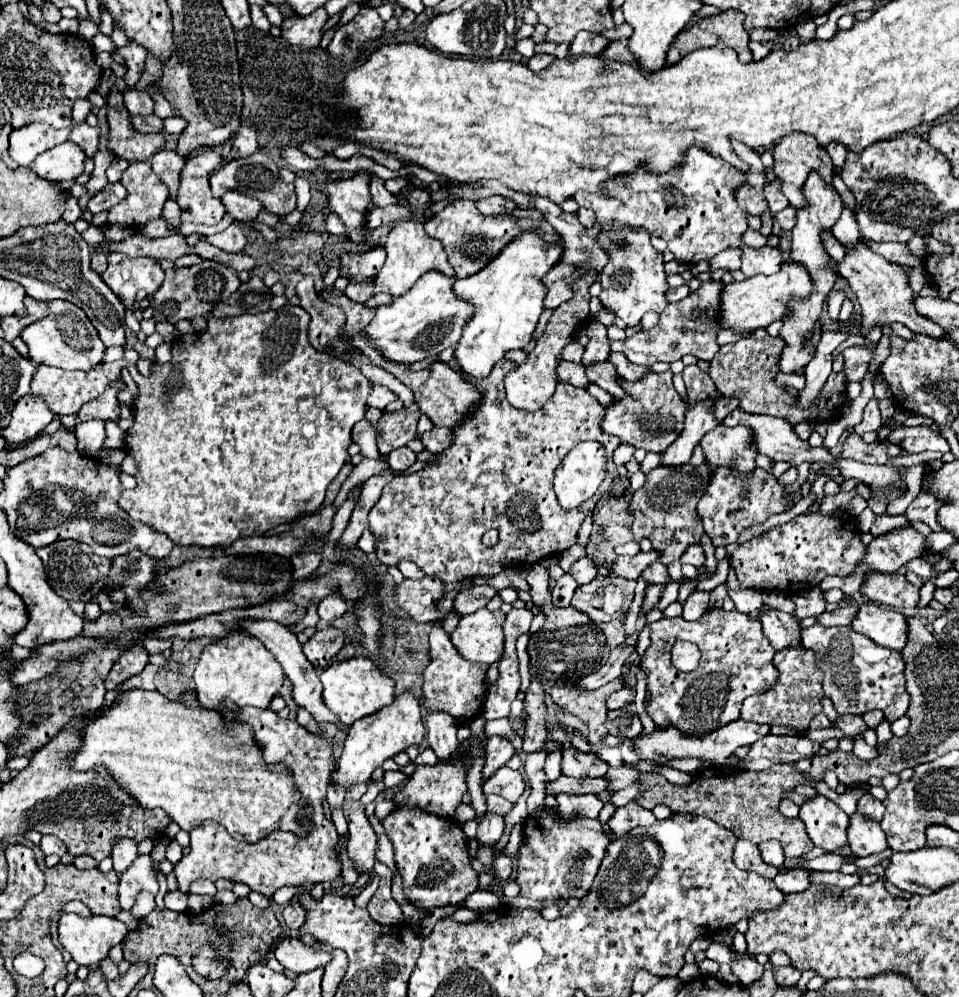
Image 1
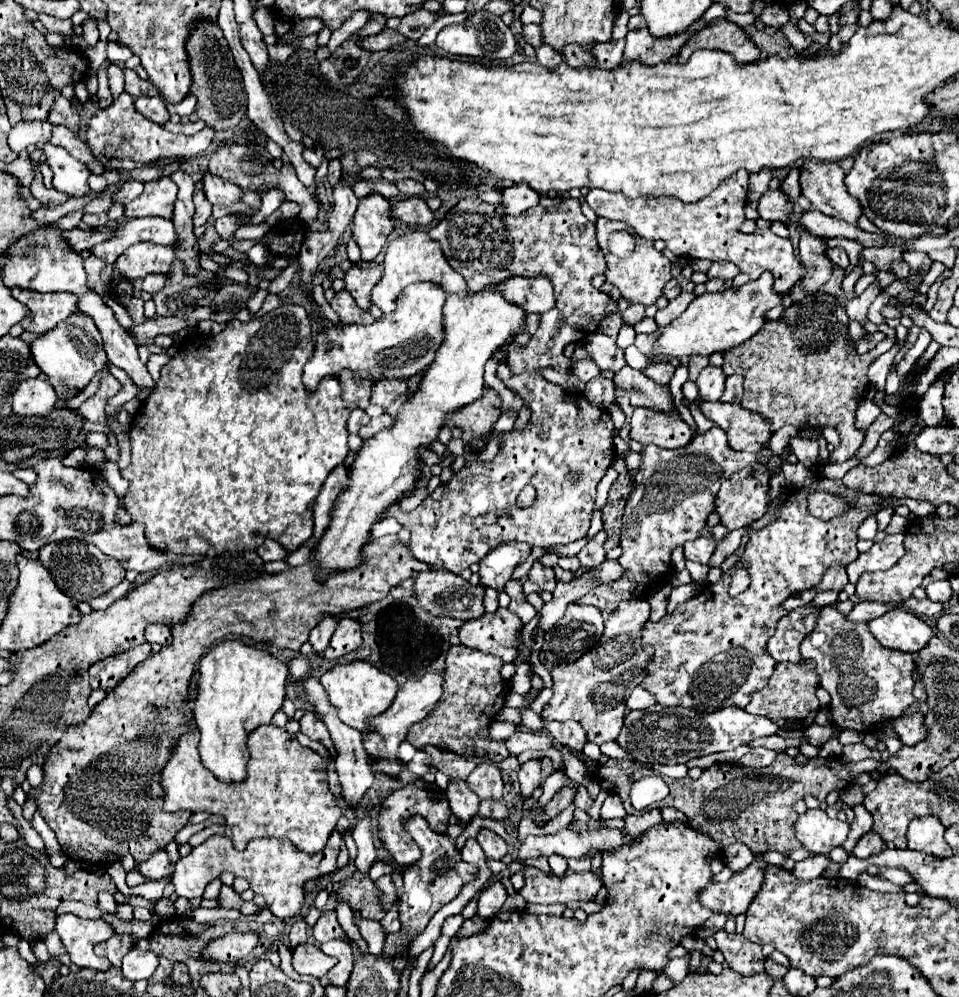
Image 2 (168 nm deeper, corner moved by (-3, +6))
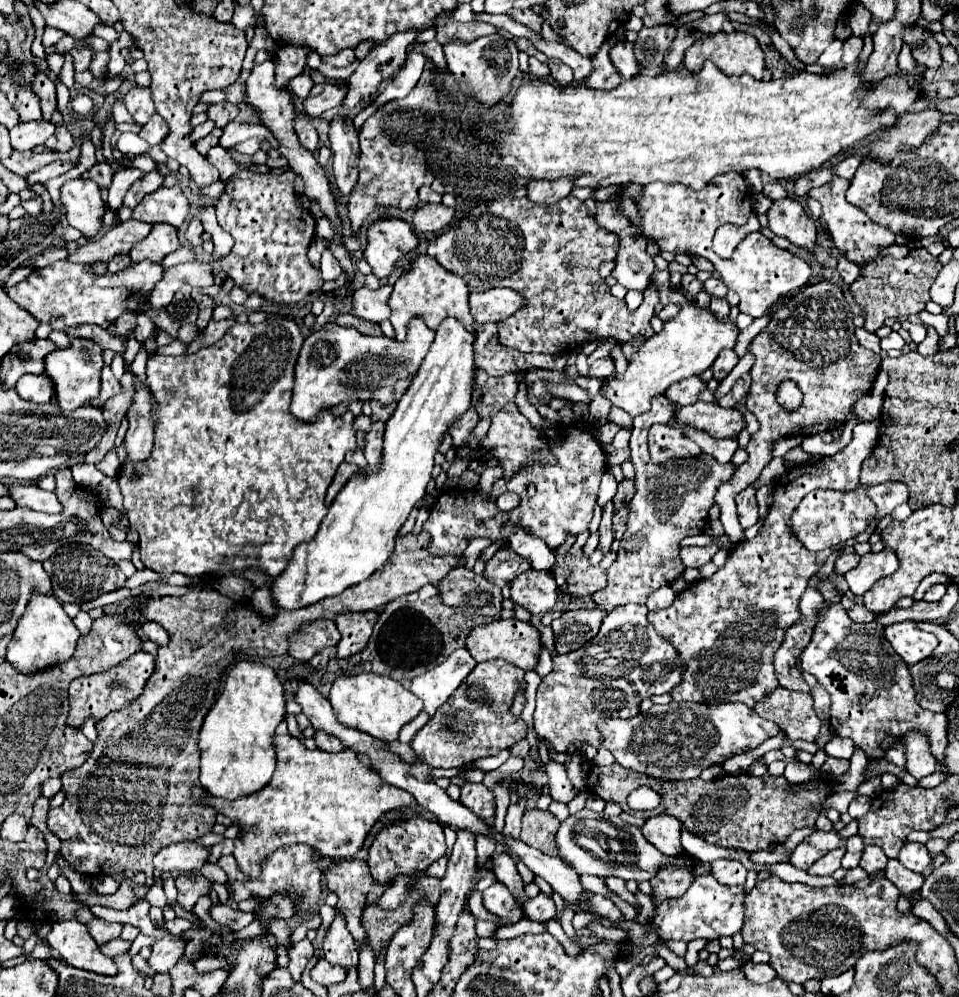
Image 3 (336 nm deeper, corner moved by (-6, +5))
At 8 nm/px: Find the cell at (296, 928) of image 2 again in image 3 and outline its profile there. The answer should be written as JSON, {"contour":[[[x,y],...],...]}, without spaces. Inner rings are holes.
{"contour":[[[302,939],[302,941],[298,941],[298,943],[292,945],[292,949],[288,951],[288,955],[290,955],[290,965],[288,965],[288,969],[290,969],[292,977],[294,977],[296,981],[300,981],[306,963],[308,963],[308,961],[312,959],[312,955],[314,955],[314,947],[312,947],[312,943],[310,943],[308,939]]]}

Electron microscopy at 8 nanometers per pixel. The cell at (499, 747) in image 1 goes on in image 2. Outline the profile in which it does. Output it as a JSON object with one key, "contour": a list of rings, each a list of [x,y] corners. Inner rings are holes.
{"contour":[[[483,760],[467,778],[469,788],[479,796],[479,800],[485,798],[501,798],[503,796],[503,778],[499,768],[491,760]]]}

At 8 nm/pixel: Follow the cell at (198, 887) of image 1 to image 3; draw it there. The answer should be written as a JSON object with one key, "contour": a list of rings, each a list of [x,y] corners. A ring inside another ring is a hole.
{"contour":[[[272,919],[272,921],[270,921],[270,933],[276,937],[276,941],[278,941],[278,945],[280,945],[282,949],[290,949],[290,947],[292,947],[292,941],[290,941],[292,931],[290,931],[290,927],[286,925],[286,921],[282,921],[282,919]]]}

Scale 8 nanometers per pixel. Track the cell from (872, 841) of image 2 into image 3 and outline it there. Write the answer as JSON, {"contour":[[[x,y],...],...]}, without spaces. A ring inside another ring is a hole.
{"contour":[[[876,845],[864,847],[860,867],[862,867],[868,875],[876,875],[876,873],[884,871],[884,869],[886,869],[886,863],[888,863],[888,859],[884,857],[884,853],[880,853],[880,849],[876,849]]]}

